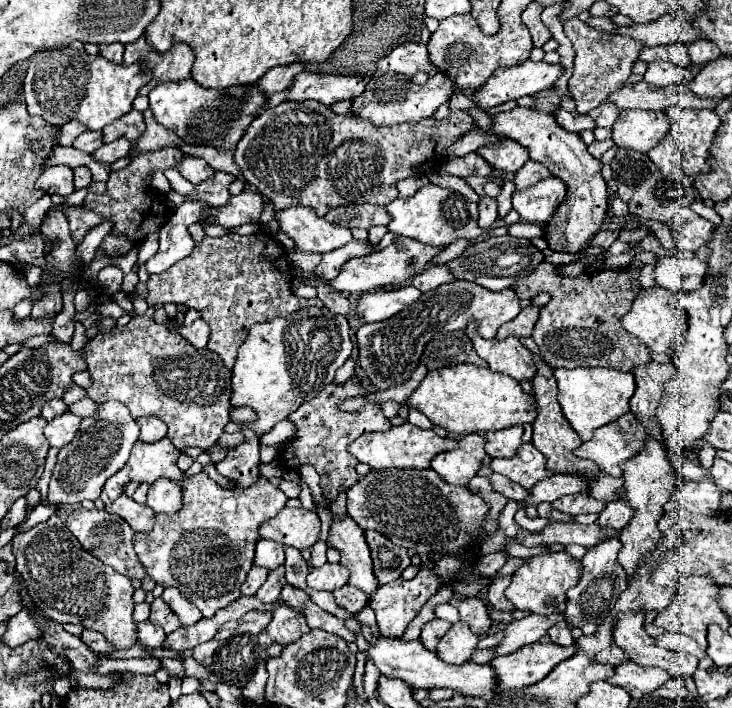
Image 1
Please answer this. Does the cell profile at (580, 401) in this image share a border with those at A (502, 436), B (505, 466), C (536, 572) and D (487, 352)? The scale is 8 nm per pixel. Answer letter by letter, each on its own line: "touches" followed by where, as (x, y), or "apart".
A: apart
B: apart
C: apart
D: apart

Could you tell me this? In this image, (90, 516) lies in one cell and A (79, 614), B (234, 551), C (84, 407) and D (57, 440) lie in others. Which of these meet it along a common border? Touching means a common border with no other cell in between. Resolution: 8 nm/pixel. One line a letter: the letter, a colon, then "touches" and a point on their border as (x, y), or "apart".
A: touches (94, 555)
B: touches (137, 556)
C: apart
D: apart

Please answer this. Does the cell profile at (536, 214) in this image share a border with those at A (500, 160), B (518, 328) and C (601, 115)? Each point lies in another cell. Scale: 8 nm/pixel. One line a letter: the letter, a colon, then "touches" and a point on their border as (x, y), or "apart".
A: apart
B: apart
C: apart

